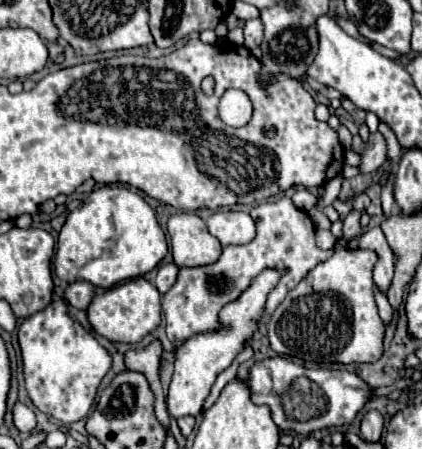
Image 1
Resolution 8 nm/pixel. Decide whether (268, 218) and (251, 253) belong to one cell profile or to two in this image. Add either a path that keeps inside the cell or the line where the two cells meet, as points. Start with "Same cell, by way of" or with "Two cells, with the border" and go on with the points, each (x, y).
Same cell, by way of (261, 238)

